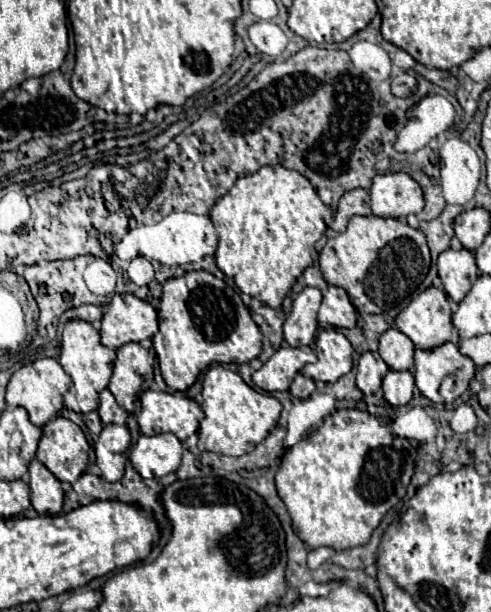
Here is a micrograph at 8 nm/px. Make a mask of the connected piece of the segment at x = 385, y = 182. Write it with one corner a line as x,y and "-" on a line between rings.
406,172
376,174
370,188
370,208
384,218
418,214
424,208
424,192

